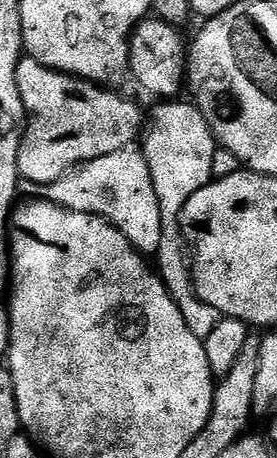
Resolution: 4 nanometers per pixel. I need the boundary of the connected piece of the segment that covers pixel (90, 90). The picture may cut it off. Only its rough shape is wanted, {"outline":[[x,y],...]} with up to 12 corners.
{"outline":[[22,56],[17,166],[50,185],[142,136],[133,101]]}

